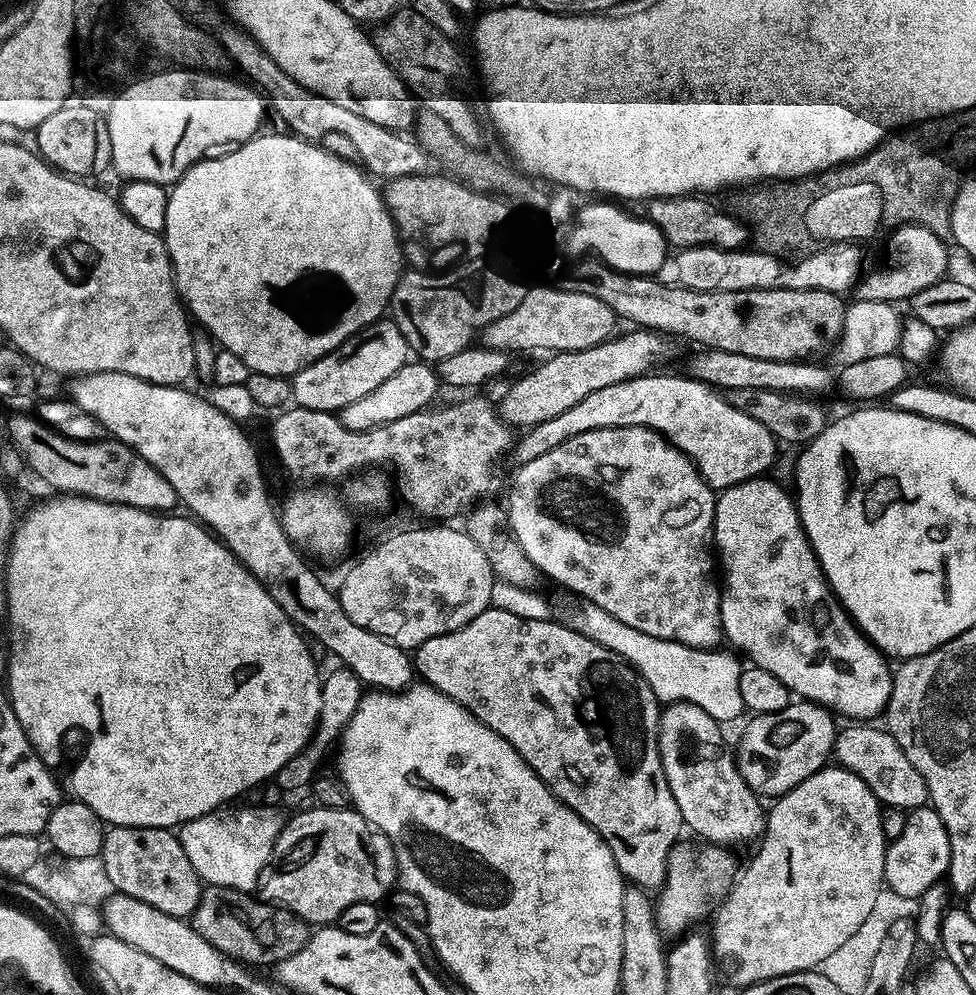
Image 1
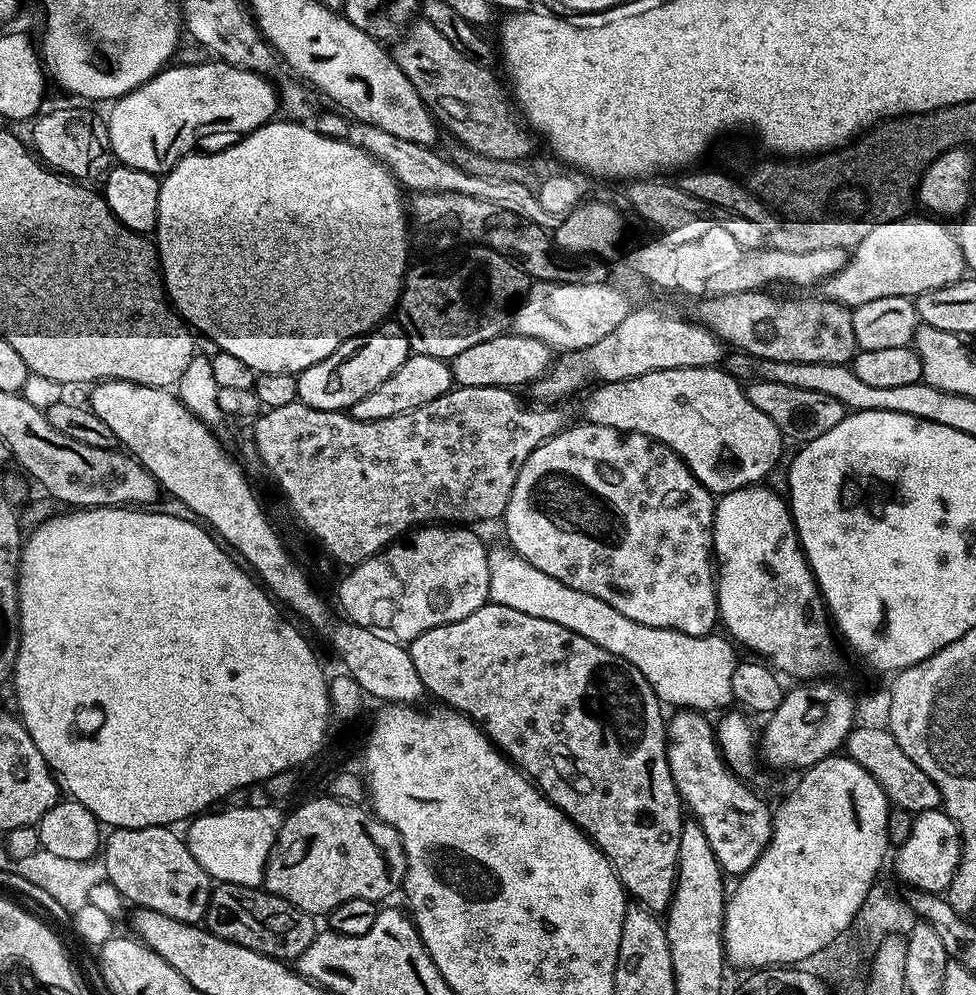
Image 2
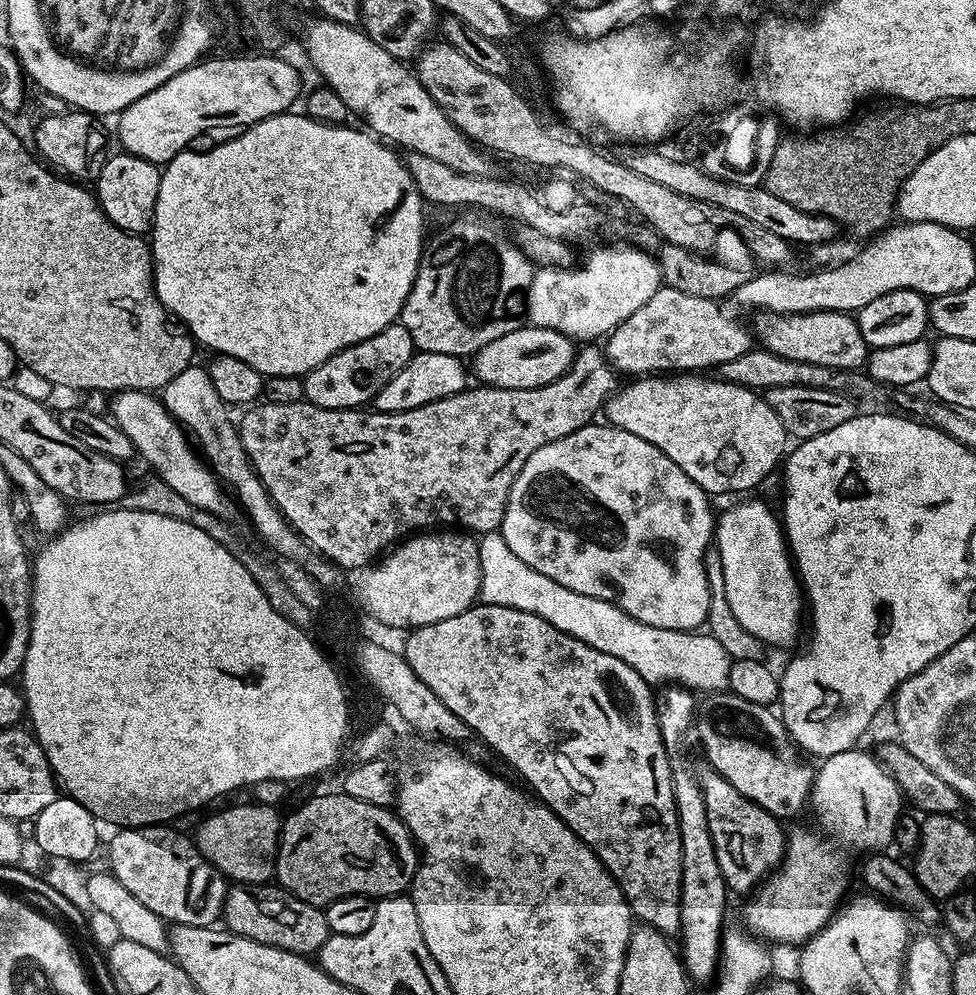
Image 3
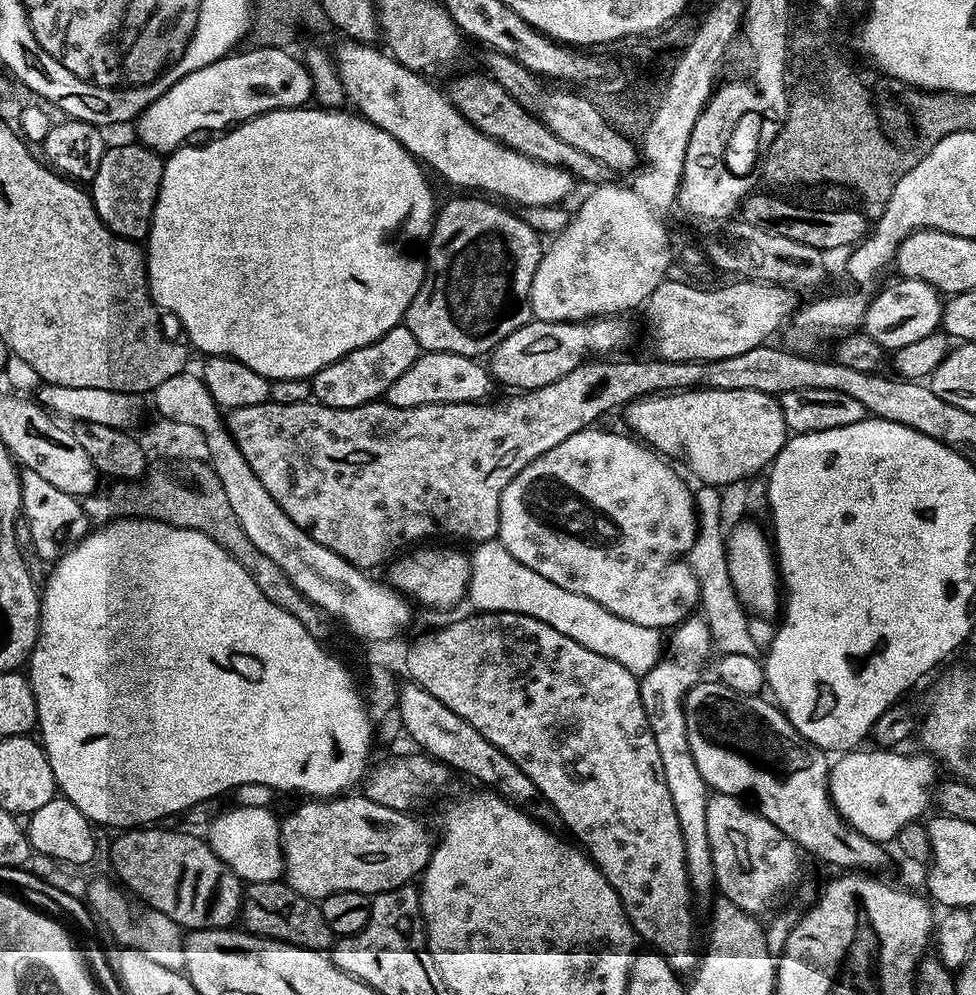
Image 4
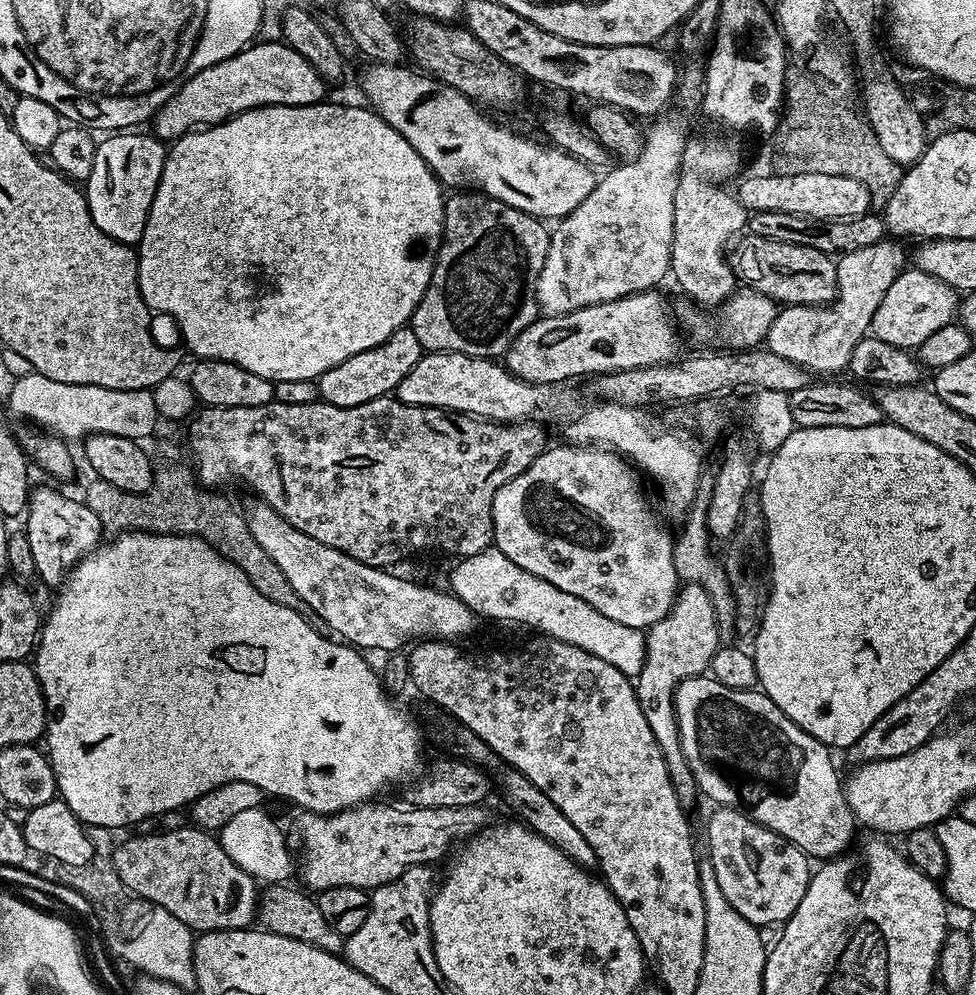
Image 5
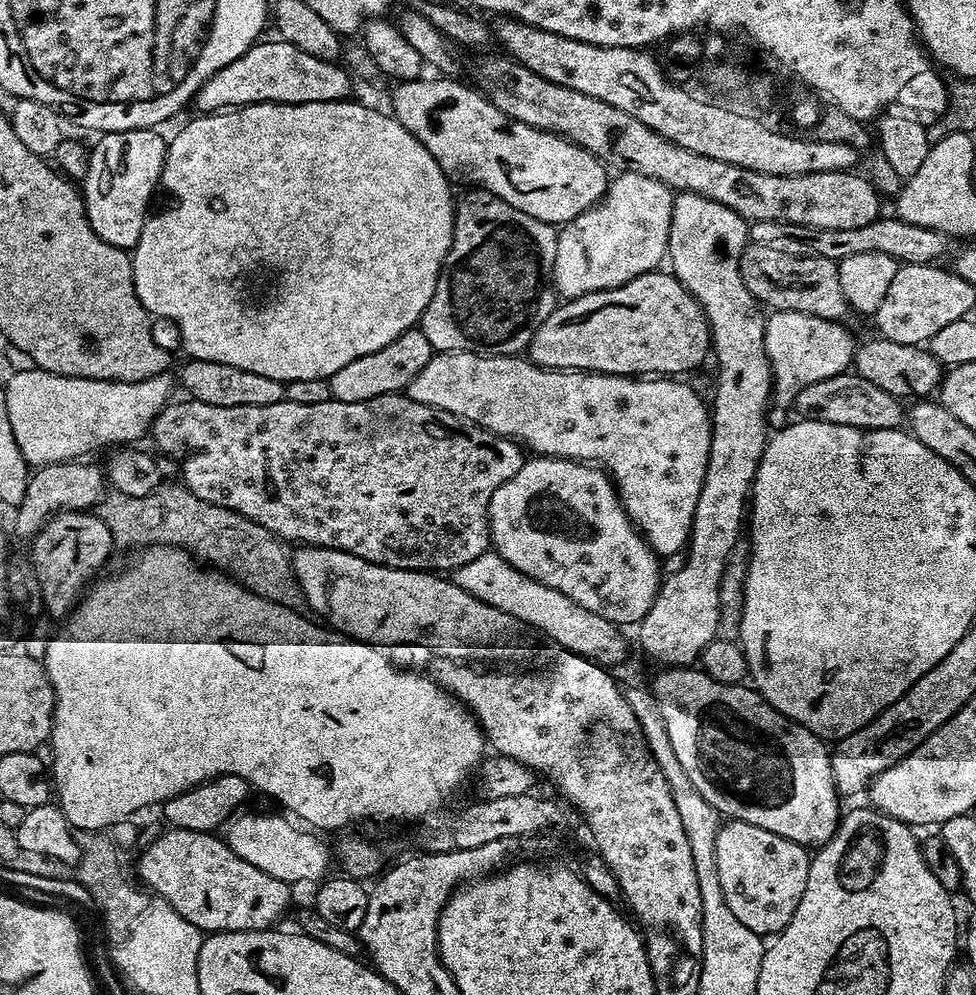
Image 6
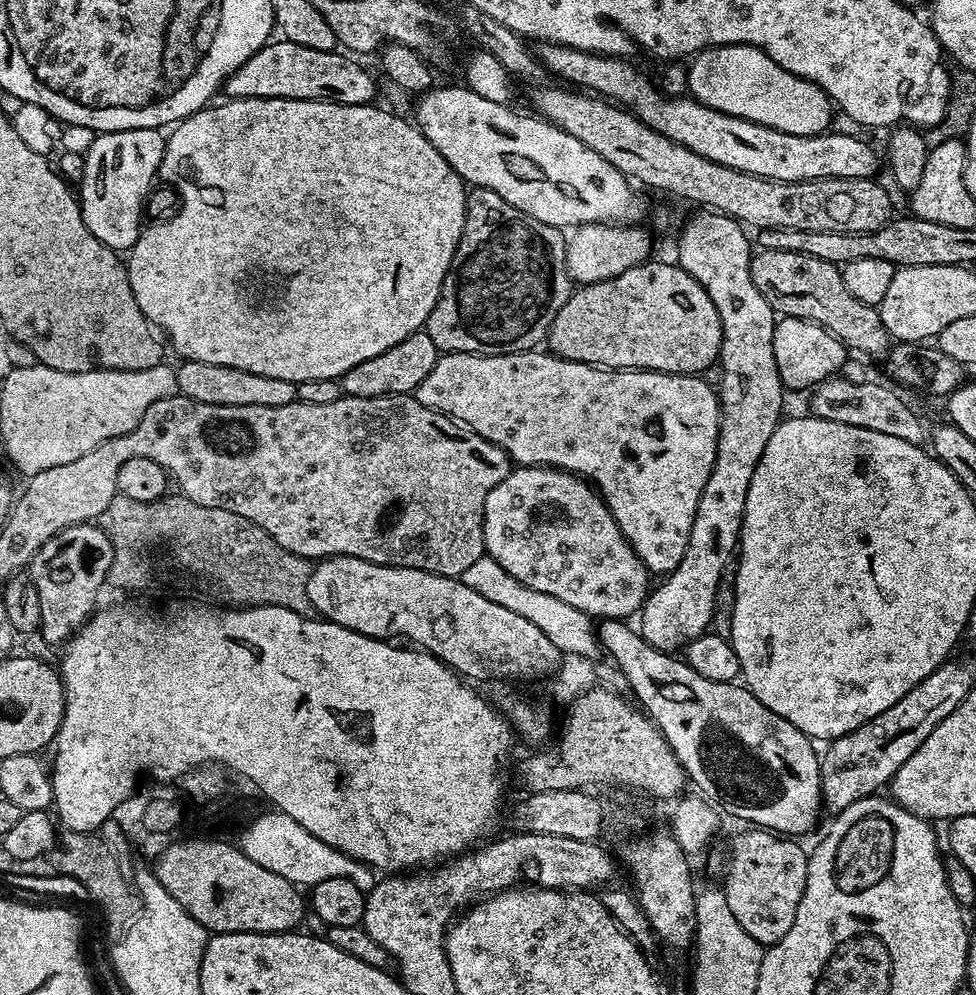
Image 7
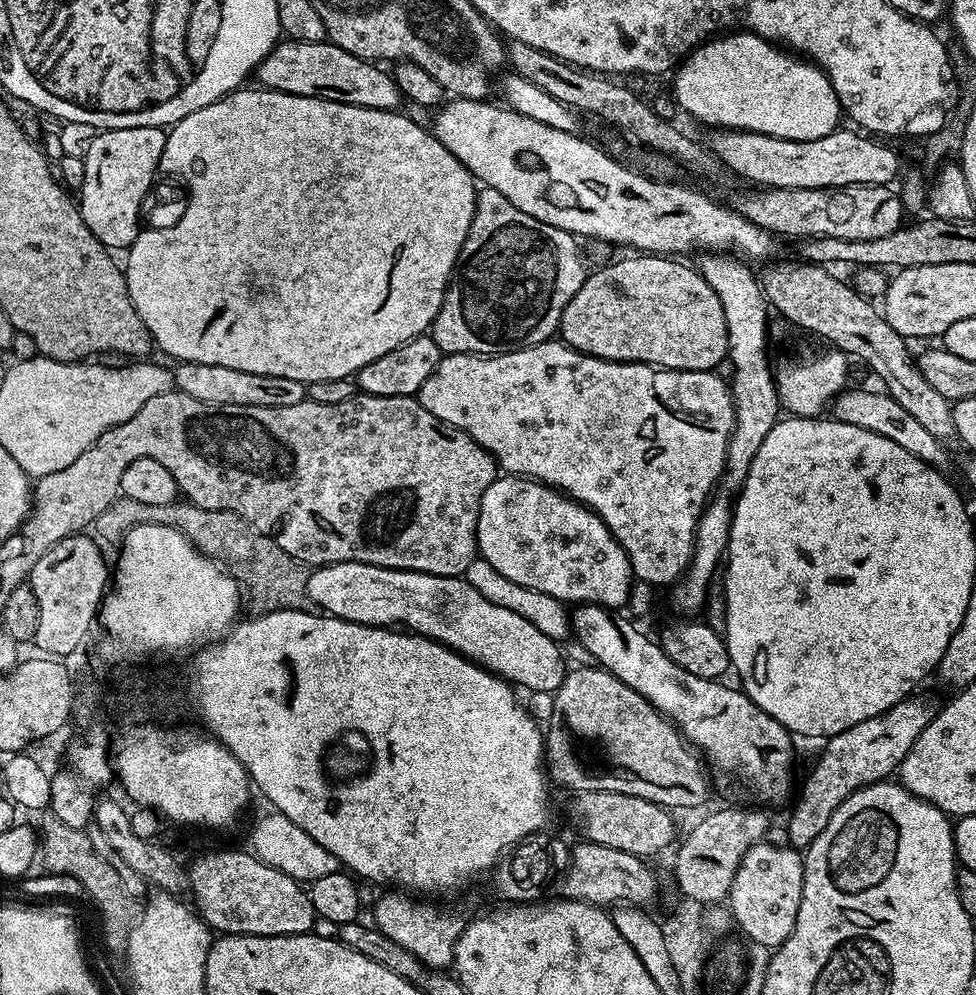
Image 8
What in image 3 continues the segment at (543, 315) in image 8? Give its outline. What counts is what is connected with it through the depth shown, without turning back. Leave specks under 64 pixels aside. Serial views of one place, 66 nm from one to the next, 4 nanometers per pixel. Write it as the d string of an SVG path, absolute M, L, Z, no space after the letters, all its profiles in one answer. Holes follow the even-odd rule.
M468 210L457 216L460 217L450 221L433 240L431 237L427 241L414 286L398 320L419 351L471 358L486 346L486 342L494 342L494 338L502 338L502 334L510 334L510 330L518 330L522 326L534 265L491 215Z

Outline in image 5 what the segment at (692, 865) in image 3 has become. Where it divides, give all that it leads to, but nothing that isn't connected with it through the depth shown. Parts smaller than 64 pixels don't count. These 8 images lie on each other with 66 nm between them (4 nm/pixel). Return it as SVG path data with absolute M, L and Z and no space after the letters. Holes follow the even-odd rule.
M685 583L676 593L676 600L672 603L672 609L658 622L654 622L652 627L647 629L644 642L644 668L634 677L634 687L636 697L642 706L642 714L646 714L646 723L650 725L650 732L654 734L655 741L663 752L667 769L670 770L672 785L678 794L680 803L684 806L698 796L696 780L693 778L689 764L682 754L680 742L680 727L676 717L676 687L691 676L698 676L707 673L712 667L712 659L718 649L722 647L719 636L718 624L715 620L714 605L710 602L710 596L700 585Z

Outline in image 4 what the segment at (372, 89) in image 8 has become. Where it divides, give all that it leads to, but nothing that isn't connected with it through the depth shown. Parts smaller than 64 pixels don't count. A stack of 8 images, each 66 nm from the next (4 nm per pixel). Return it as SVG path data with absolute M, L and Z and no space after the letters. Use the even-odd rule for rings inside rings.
M283 48L236 50L220 60L202 65L198 70L187 72L186 78L175 80L166 94L156 97L154 102L148 104L146 111L140 113L134 124L140 135L137 136L139 143L155 152L171 154L185 142L191 141L195 132L204 132L207 128L227 130L267 112L305 107L313 99L310 74L304 67L303 59L296 57L295 60L289 52Z

